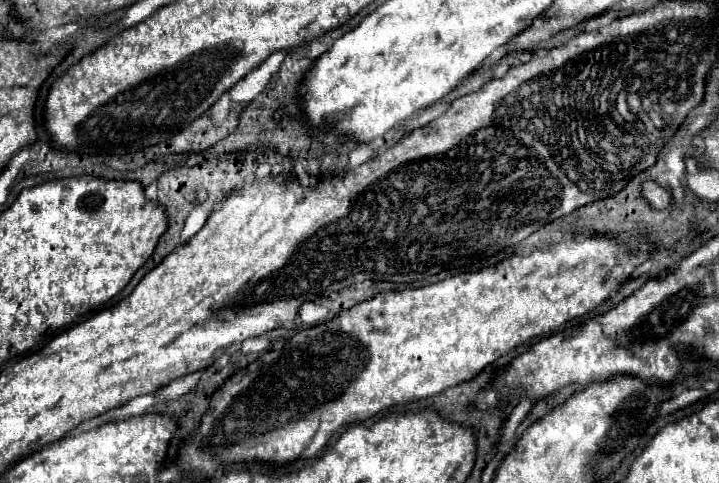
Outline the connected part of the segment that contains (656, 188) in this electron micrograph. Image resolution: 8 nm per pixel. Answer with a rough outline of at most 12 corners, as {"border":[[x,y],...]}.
{"border":[[653,181],[643,183],[643,197],[655,209],[667,209],[671,195]]}

